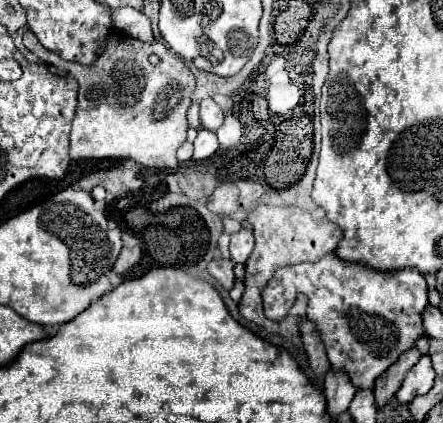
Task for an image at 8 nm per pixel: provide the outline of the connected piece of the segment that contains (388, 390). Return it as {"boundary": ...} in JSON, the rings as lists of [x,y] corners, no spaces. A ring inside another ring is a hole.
{"boundary":[[[414,346],[410,350],[406,350],[378,380],[374,386],[374,394],[376,394],[376,402],[378,406],[386,406],[394,394],[398,392],[398,388],[402,386],[402,380],[406,378],[408,370],[420,360],[420,350]]]}

